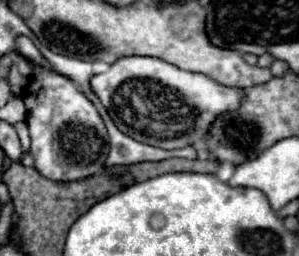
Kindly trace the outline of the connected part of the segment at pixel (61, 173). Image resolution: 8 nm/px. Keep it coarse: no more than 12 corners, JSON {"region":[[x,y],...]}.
{"region":[[34,68],[30,154],[50,180],[96,174],[110,150],[72,80]]}

